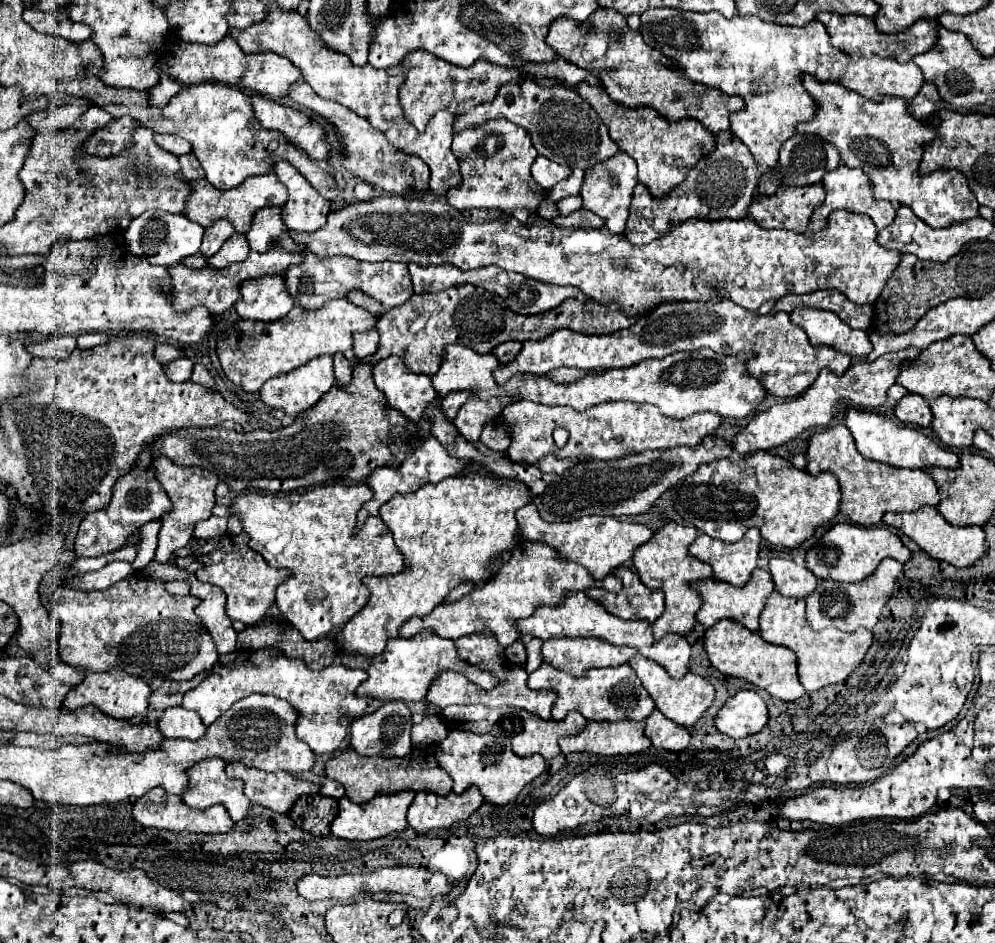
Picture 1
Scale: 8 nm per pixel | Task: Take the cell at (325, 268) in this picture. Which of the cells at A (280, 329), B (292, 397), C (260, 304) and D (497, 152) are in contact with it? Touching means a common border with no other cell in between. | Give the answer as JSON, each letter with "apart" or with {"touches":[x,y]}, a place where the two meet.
{"A":{"touches":[321,306]},"B":"apart","C":{"touches":[288,291]},"D":"apart"}

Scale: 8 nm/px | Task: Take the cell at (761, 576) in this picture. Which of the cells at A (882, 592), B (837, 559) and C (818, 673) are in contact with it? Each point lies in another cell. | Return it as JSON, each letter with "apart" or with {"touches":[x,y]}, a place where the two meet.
{"A":"apart","B":"apart","C":{"touches":[762,609]}}

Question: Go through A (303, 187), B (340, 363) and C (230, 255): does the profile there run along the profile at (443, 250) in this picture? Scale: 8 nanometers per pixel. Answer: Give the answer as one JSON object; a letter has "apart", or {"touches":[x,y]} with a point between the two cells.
{"A":{"touches":[312,231]},"B":"apart","C":{"touches":[230,264]}}

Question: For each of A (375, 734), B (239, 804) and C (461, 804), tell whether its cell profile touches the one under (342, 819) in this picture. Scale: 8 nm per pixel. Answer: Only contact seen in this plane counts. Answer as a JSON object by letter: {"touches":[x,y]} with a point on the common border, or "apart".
{"A":"apart","B":"apart","C":{"touches":[408,809]}}

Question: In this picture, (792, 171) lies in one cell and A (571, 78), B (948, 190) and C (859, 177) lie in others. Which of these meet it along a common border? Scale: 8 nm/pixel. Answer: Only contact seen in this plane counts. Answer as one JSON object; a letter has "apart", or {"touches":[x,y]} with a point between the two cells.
{"A":"apart","B":{"touches":[823,139]},"C":{"touches":[827,172]}}

